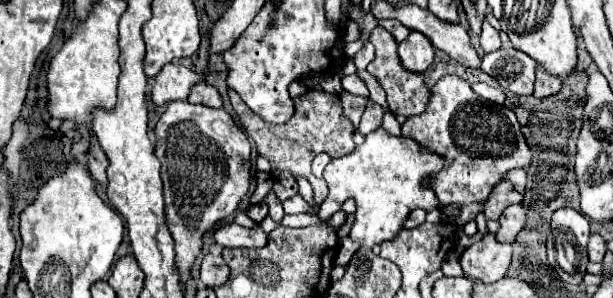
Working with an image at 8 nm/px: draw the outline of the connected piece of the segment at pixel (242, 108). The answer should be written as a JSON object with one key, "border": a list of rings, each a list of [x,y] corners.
{"border":[[[228,90],[228,96],[234,106],[234,112],[238,114],[242,122],[242,128],[256,142],[258,154],[266,156],[272,162],[272,168],[288,168],[288,156],[290,156],[290,168],[296,172],[300,170],[308,178],[308,182],[314,188],[314,202],[322,204],[328,194],[328,188],[324,180],[314,178],[314,174],[310,172],[310,164],[314,156],[320,152],[326,152],[334,158],[334,156],[346,156],[354,150],[354,142],[352,142],[354,126],[342,114],[340,96],[328,94],[322,90],[306,90],[302,96],[294,98],[294,108],[296,108],[294,116],[288,122],[284,122],[284,126],[272,126],[270,122],[264,122],[258,114],[252,114],[252,110],[242,102],[242,98],[238,98],[234,90]]]}

